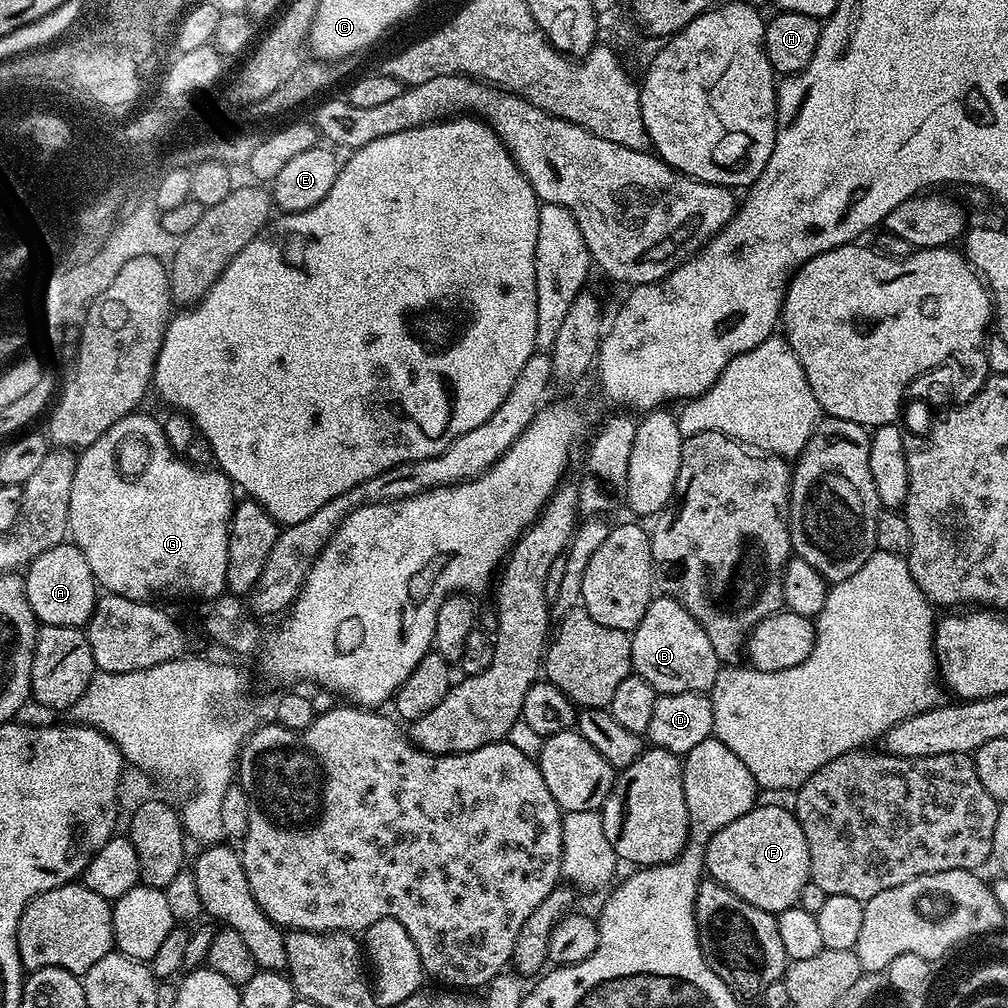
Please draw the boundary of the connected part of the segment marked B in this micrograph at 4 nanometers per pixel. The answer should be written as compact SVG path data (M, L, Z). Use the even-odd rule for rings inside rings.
M653 595L642 622L630 633L632 637L632 666L635 675L646 678L658 694L682 694L683 692L707 693L718 678L722 662L706 638L706 630L673 596Z

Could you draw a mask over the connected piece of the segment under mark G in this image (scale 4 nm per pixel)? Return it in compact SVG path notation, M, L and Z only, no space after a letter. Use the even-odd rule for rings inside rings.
M137 410L132 415L114 422L106 434L98 438L89 448L79 453L74 470L74 486L70 486L70 518L68 531L71 543L86 554L86 562L90 562L90 570L94 574L97 585L105 593L130 598L141 602L159 601L159 596L197 596L197 601L214 600L225 595L226 566L228 565L228 524L232 521L234 485L223 472L211 467L196 467L172 451L164 433L164 425L152 416L143 416L143 411Z

